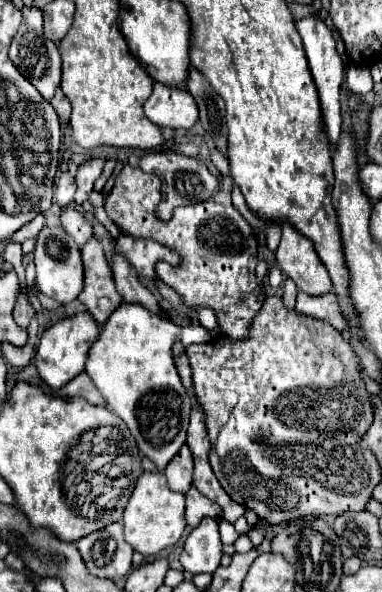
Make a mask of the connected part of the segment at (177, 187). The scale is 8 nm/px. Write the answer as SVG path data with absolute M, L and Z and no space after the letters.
M165 151L165 153L147 153L139 167L145 173L153 173L157 177L163 179L163 199L159 203L159 217L167 219L171 217L175 207L181 205L195 205L195 203L205 203L211 195L215 195L215 191L219 191L219 181L217 177L197 159L189 159L183 155L177 155L173 151Z

